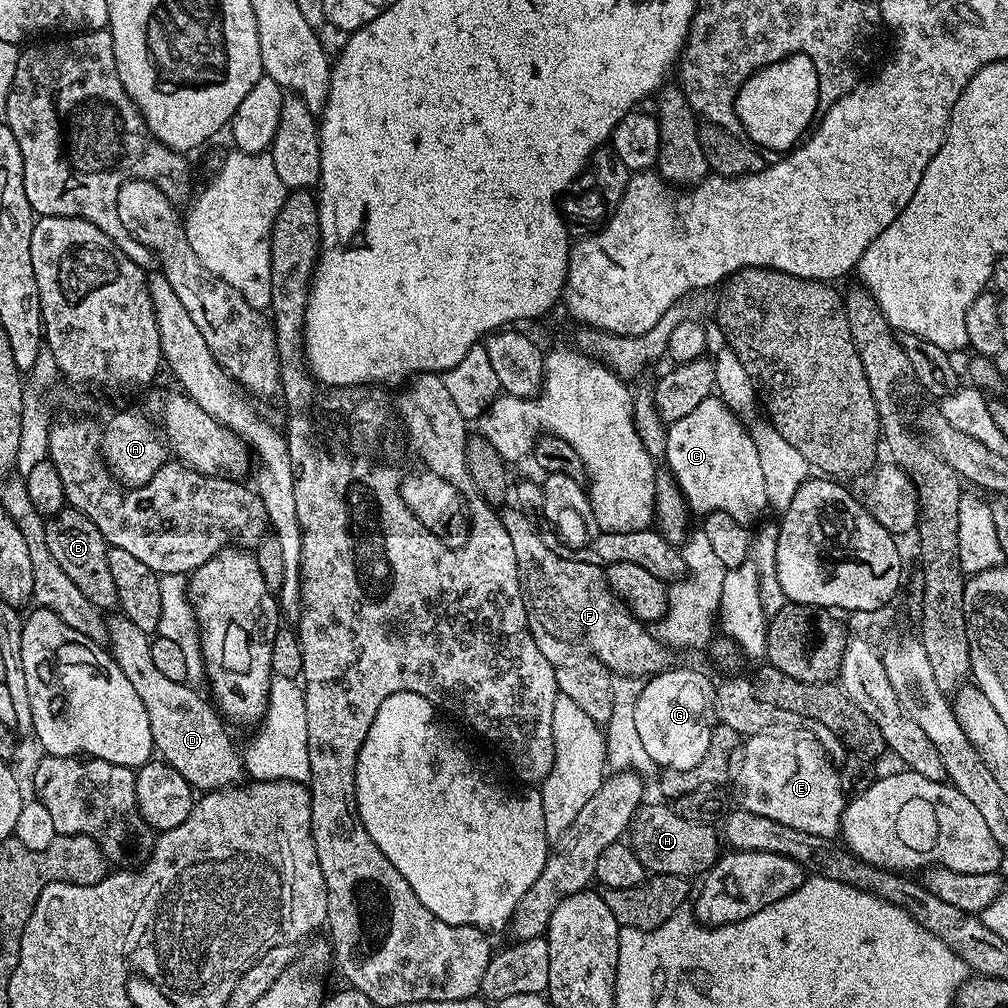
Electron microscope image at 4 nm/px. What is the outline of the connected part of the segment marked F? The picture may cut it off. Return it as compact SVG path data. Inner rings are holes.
M515 506L508 507L500 512L500 521L506 526L506 534L510 534L510 542L514 545L514 558L518 558L520 592L524 596L528 629L532 631L534 642L538 642L538 650L542 650L548 660L555 661L556 640L560 644L569 644L572 648L584 648L580 650L596 658L616 676L649 678L667 669L670 664L669 649L659 642L649 629L647 632L644 629L647 627L609 590L604 569L575 558L567 560L566 557L559 556L554 549L548 548L547 542L536 533L531 515L525 514Z

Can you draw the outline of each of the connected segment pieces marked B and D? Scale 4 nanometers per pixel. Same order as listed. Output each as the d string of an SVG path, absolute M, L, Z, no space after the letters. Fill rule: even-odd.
M65 506L56 516L45 523L46 546L50 546L50 554L54 554L54 562L66 570L70 582L90 598L95 608L112 610L118 605L118 590L114 590L114 578L110 578L110 562L108 550L110 545L102 538L98 526L86 518L84 512L77 508ZM112 608L112 609L108 609Z
M123 614L112 615L107 617L107 645L122 674L126 674L138 698L142 698L142 706L146 706L146 718L150 718L152 747L159 759L174 766L174 770L178 770L178 774L182 774L182 778L186 778L186 782L201 793L239 785L240 775L243 777L246 772L242 752L239 747L236 749L231 734L224 729L225 721L219 711L207 699L204 701L192 689L195 687L191 683L179 684L164 677L158 671L154 657L150 655L152 640L149 633L138 630L138 626L134 626L134 622L130 622L130 618Z

